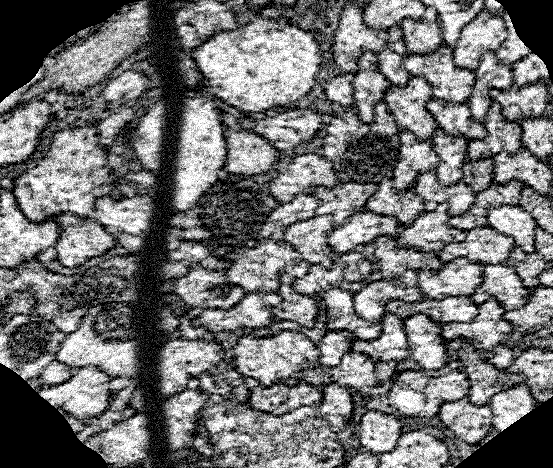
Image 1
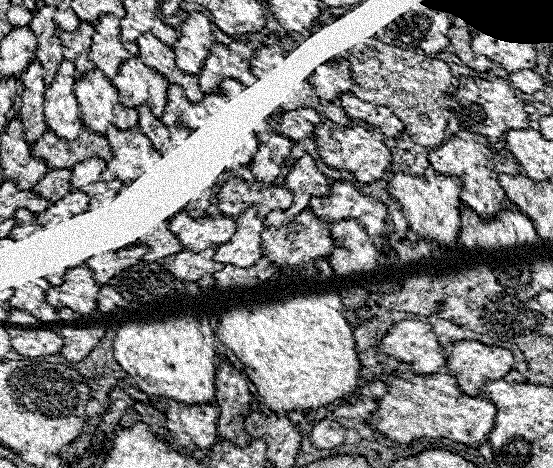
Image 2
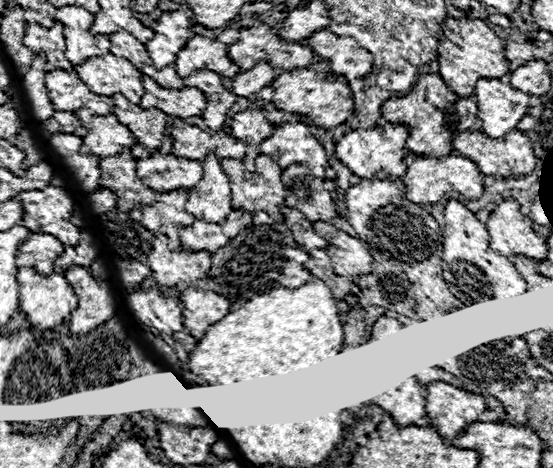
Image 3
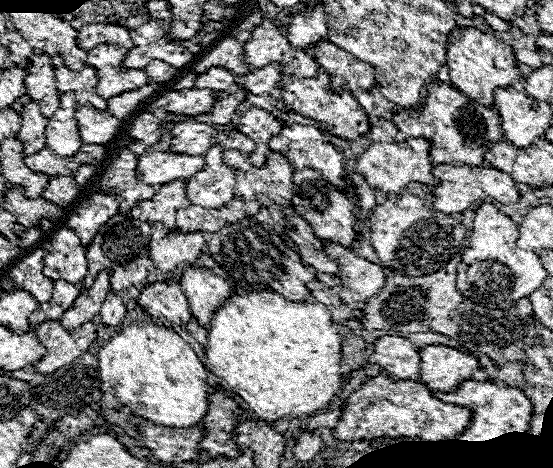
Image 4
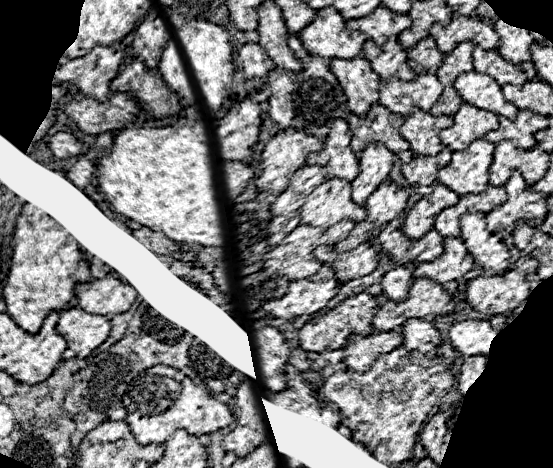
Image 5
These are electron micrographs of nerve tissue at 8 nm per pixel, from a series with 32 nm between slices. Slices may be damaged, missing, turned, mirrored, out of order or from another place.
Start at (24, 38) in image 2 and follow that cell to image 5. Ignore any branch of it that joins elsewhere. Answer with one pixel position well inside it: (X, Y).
(550, 65)

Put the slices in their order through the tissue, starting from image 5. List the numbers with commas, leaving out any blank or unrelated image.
5, 4, 3, 1, 2

